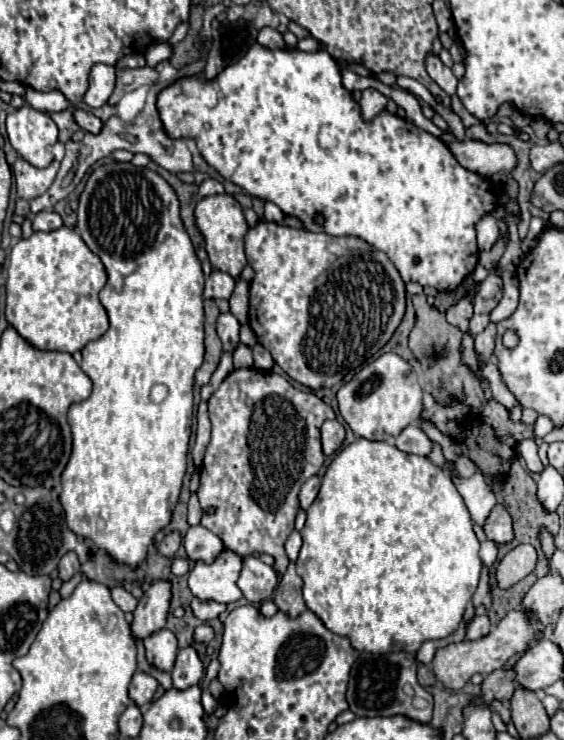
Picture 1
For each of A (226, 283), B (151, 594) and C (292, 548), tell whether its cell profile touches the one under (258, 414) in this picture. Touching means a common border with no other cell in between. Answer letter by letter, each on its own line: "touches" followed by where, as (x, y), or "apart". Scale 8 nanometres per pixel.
A: apart
B: apart
C: touches (284, 546)

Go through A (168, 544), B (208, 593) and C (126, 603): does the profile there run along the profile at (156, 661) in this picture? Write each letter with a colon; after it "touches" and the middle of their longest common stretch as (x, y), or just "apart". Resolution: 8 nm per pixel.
A: apart
B: apart
C: apart

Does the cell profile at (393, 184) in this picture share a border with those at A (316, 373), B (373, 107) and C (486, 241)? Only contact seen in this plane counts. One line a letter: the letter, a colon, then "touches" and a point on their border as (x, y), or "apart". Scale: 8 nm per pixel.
A: touches (365, 242)
B: touches (363, 119)
C: touches (476, 232)

